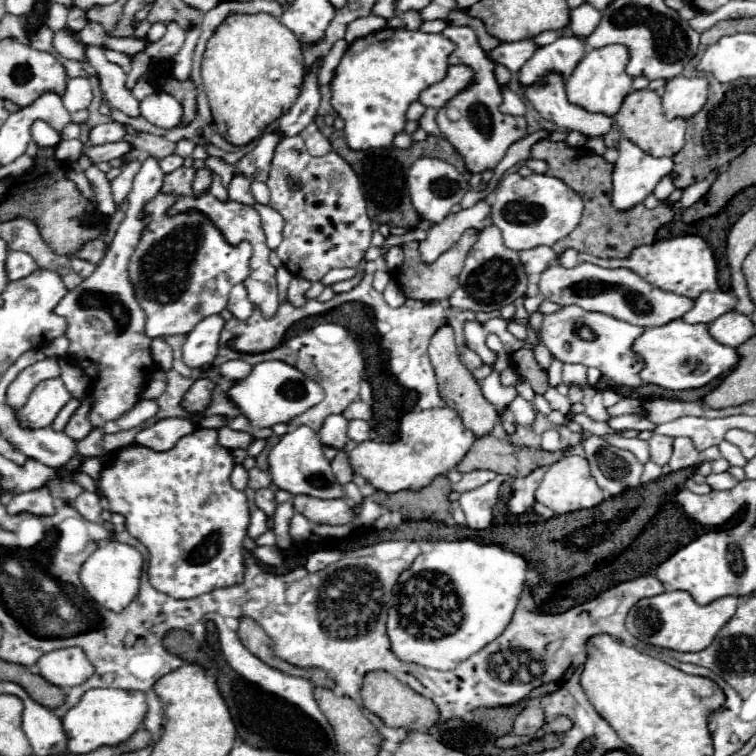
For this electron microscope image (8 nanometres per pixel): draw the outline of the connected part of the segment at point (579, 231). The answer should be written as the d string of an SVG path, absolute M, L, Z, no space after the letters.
M541 139L531 147L531 159L543 159L547 161L549 169L545 175L563 179L571 189L579 193L579 197L585 203L583 217L579 225L561 241L553 245L553 251L561 255L565 249L573 247L577 251L585 251L597 257L627 257L631 249L637 245L651 245L655 241L655 233L661 225L669 223L675 215L675 211L663 203L659 203L655 209L645 209L643 203L629 211L617 211L611 207L611 171L613 163L607 163L603 157L591 155L585 147L571 149L565 143L553 143L549 139Z

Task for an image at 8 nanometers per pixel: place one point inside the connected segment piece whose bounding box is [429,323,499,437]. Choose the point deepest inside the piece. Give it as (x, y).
(458, 387)

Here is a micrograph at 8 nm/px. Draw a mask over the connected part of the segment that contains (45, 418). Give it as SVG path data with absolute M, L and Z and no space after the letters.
M59 377L39 383L29 395L27 403L17 411L19 425L27 429L49 427L69 399L71 393L67 391L67 387Z

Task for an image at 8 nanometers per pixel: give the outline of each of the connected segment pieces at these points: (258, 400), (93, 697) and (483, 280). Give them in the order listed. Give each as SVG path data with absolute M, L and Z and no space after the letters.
M263 361L255 365L251 375L245 377L243 381L237 381L227 391L227 395L241 409L241 413L249 419L253 429L273 427L277 423L289 423L297 415L305 413L307 409L323 401L323 389L319 387L319 383L305 379L305 375L299 369L283 361Z
M89 689L81 701L63 717L63 729L69 737L69 753L89 753L99 747L113 747L127 741L147 715L147 695L125 689Z
M491 225L491 227L481 229L477 243L469 251L465 267L459 275L459 289L449 297L449 305L453 309L475 311L475 313L497 311L497 309L513 303L521 295L525 295L527 283L529 283L529 279L521 267L519 255L505 247L501 231Z

